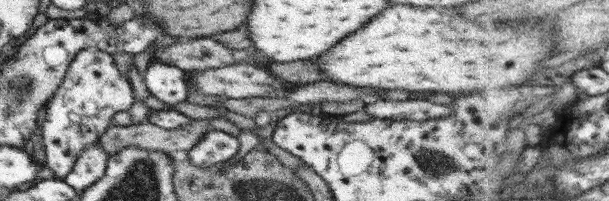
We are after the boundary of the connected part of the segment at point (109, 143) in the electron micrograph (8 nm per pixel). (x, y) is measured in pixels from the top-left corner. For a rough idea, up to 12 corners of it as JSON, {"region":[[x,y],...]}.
{"region":[[208,119],[166,130],[150,122],[112,124],[99,138],[108,158],[127,146],[188,151]]}

